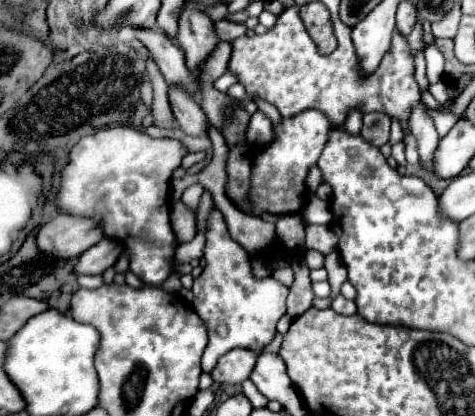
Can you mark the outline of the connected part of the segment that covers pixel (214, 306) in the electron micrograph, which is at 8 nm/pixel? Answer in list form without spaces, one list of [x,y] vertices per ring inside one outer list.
[[[214,209],[208,219],[204,259],[206,267],[202,275],[194,279],[192,307],[208,327],[208,345],[202,355],[202,371],[210,373],[222,353],[232,349],[248,349],[260,355],[264,347],[272,343],[276,335],[276,323],[286,313],[288,287],[272,275],[264,279],[254,275],[248,253],[228,235],[224,217],[218,209]]]

